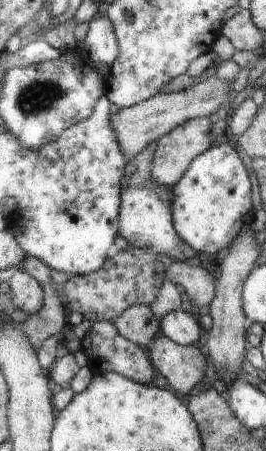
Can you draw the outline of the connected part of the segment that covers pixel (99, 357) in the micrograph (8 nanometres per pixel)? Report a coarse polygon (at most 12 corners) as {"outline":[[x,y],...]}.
{"outline":[[97,321],[81,339],[95,377],[117,372],[153,385],[148,349],[114,321]]}

